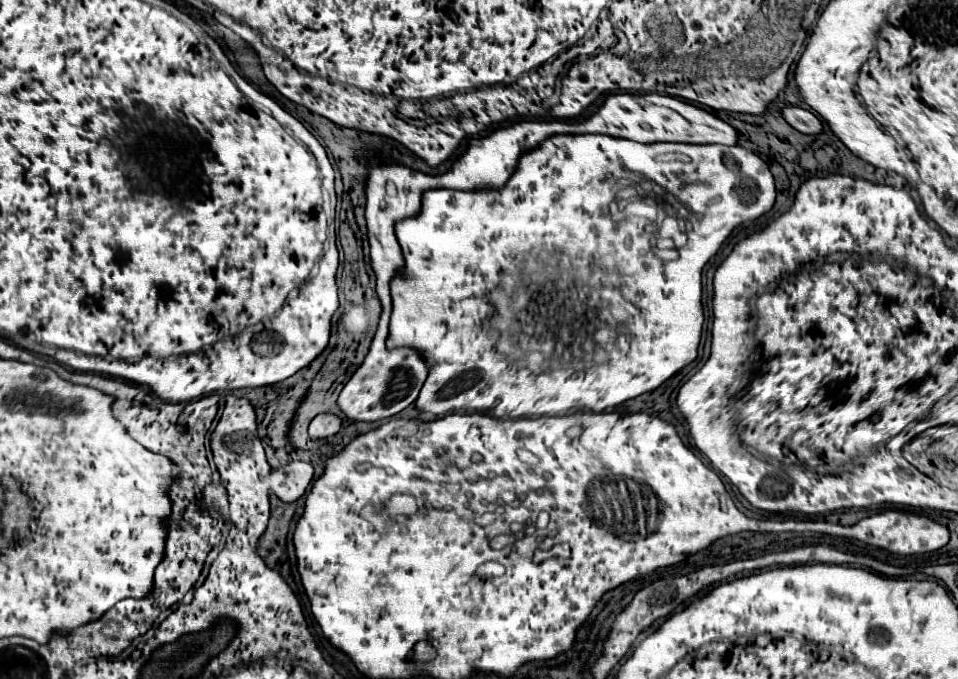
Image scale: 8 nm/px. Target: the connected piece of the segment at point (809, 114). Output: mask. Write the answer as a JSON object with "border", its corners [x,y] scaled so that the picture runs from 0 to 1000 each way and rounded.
{"border":[[[822,158],[815,163],[819,178],[840,199],[855,199],[859,196],[859,181],[849,163],[840,163],[834,158]]]}

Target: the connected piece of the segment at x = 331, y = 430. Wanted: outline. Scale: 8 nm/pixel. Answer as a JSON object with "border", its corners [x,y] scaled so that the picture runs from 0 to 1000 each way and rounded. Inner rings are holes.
{"border":[[[333,608],[331,614],[327,614],[327,620],[323,623],[323,641],[325,644],[346,644],[356,632],[356,617],[348,608]]]}

